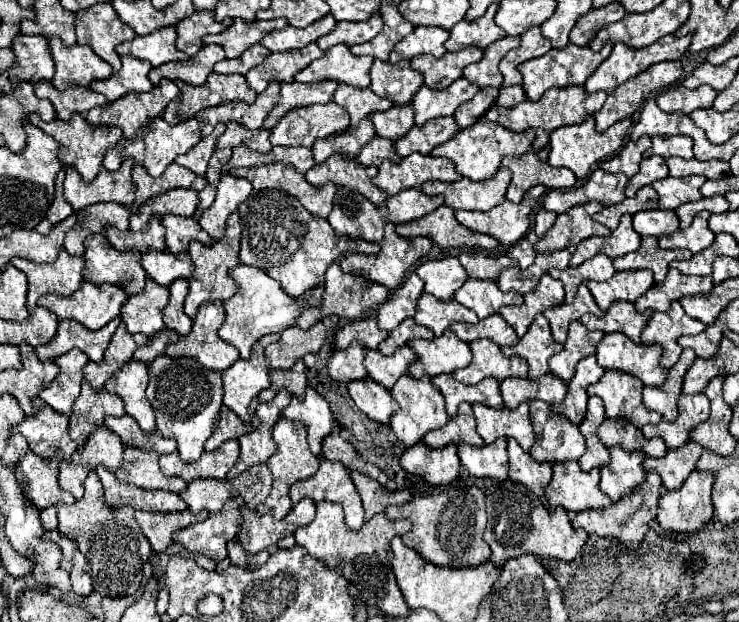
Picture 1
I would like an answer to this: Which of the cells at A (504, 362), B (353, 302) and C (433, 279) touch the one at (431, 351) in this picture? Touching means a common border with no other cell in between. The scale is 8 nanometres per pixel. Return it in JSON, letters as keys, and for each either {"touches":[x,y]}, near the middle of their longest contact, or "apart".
{"A":{"touches":[467,364]},"B":"apart","C":"apart"}

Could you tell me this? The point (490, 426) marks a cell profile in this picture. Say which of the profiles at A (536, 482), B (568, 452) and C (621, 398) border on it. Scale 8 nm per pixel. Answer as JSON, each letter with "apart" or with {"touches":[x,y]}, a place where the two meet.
{"A":{"touches":[518,443]},"B":{"touches":[531,427]},"C":"apart"}

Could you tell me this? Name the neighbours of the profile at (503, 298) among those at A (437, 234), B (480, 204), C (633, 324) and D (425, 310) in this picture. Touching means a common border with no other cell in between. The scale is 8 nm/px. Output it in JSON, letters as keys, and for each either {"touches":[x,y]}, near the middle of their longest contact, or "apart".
{"A":"apart","B":"apart","C":"apart","D":{"touches":[466,307]}}

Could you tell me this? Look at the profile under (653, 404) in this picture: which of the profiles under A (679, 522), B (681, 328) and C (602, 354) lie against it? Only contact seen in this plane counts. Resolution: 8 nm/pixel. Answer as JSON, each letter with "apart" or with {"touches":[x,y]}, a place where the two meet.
{"A":"apart","B":{"touches":[677,360]},"C":{"touches":[661,384]}}

